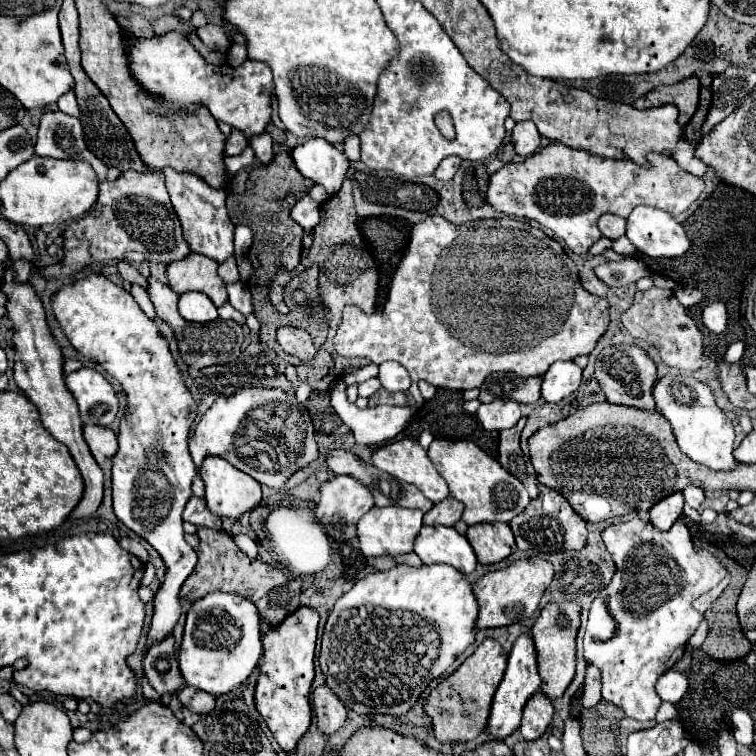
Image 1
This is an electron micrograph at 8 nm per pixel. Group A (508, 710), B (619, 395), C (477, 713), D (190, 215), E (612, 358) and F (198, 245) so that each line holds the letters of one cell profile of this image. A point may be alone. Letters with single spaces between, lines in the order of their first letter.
A
B E
C
D F

